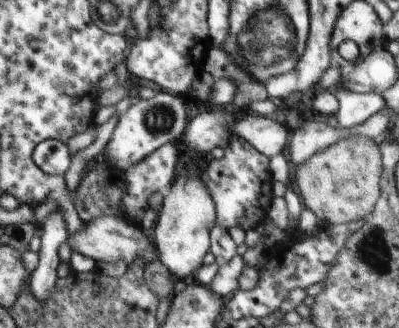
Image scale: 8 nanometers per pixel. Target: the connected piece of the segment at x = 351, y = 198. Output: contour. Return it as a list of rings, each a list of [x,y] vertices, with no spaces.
[[[350,135],[297,165],[295,178],[305,206],[317,215],[322,224],[343,225],[371,216],[380,196],[381,172],[382,157],[377,142],[362,135]]]

